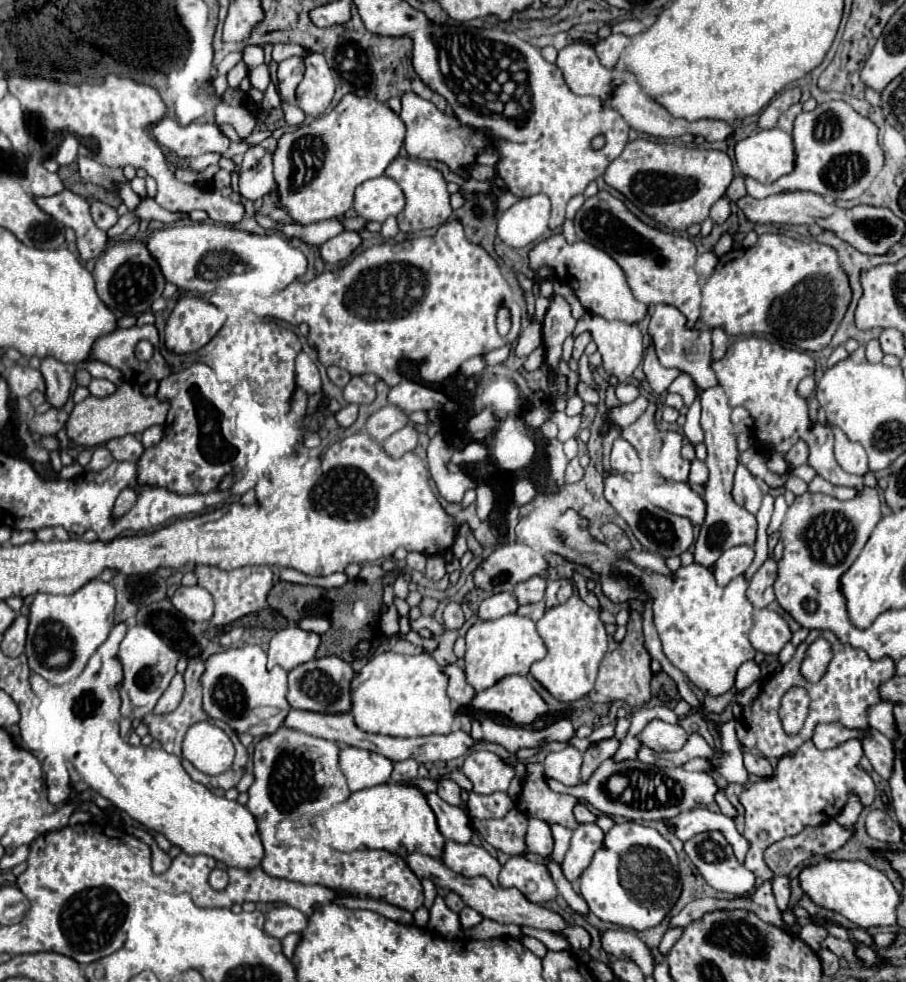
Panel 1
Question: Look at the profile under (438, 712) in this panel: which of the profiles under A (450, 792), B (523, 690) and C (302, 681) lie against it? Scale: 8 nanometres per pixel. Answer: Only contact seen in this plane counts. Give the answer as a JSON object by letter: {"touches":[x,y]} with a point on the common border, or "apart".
{"A":"apart","B":"apart","C":{"touches":[349,691]}}

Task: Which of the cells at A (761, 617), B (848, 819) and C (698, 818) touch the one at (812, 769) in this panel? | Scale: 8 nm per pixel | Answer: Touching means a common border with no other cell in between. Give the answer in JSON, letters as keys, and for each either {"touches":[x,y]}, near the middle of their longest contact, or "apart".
{"A":"apart","B":{"touches":[845,802]},"C":{"touches":[748,847]}}

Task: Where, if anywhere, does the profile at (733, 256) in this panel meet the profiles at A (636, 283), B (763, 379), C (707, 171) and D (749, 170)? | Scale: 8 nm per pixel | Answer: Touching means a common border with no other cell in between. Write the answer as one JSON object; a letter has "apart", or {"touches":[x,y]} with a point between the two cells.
{"A":{"touches":[699,304]},"B":{"touches":[790,346]},"C":"apart","D":"apart"}

